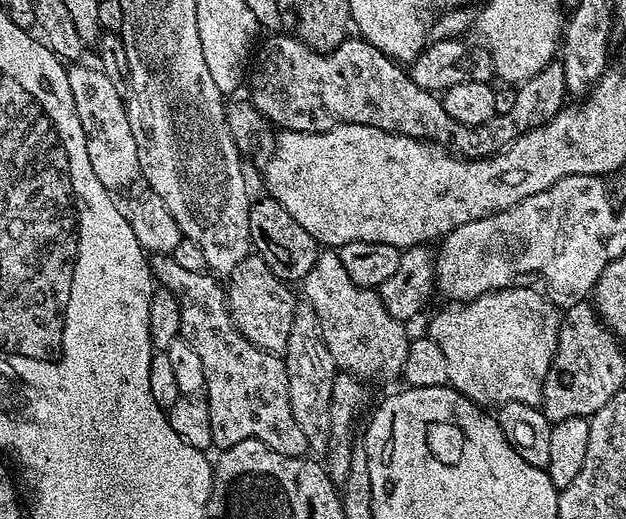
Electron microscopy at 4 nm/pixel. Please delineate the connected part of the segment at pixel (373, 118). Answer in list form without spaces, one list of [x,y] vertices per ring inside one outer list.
[[[293,34],[266,37],[260,41],[251,64],[248,99],[268,123],[281,124],[277,126],[291,132],[325,132],[334,124],[366,124],[436,142],[466,160],[486,160],[504,152],[531,129],[551,122],[567,104],[563,66],[552,62],[519,85],[515,106],[507,114],[497,114],[482,124],[460,124],[447,114],[440,95],[415,86],[398,61],[365,40],[346,38],[335,50],[318,54]]]

